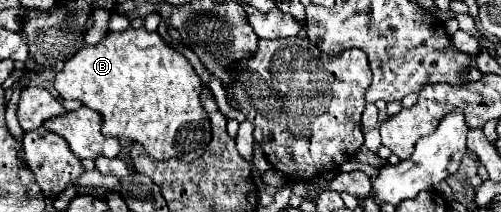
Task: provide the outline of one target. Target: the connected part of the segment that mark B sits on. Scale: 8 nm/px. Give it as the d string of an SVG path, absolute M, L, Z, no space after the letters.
M128 27L126 31L108 33L100 43L82 47L56 75L54 87L62 99L76 99L82 105L98 111L102 115L102 135L140 143L154 159L164 161L174 157L190 163L204 153L212 139L208 113L202 109L198 97L198 89L202 89L200 77L182 53L176 53L158 33L148 33L144 27Z

